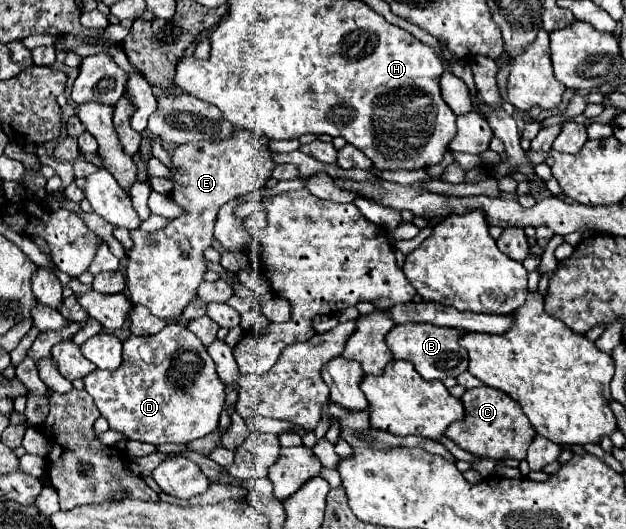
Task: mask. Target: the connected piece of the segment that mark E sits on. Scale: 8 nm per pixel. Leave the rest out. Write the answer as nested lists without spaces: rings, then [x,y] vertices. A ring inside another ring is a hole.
[[[242,128],[224,142],[190,142],[176,146],[172,158],[178,172],[172,172],[176,178],[172,194],[174,202],[186,212],[160,232],[146,234],[142,230],[132,230],[134,248],[128,256],[126,274],[128,292],[134,304],[150,308],[150,312],[162,320],[176,320],[184,312],[204,280],[204,248],[214,240],[214,222],[220,206],[240,194],[262,188],[274,170],[272,154],[270,148],[258,144],[254,130]],[[148,238],[158,240],[158,246],[150,246]]]

